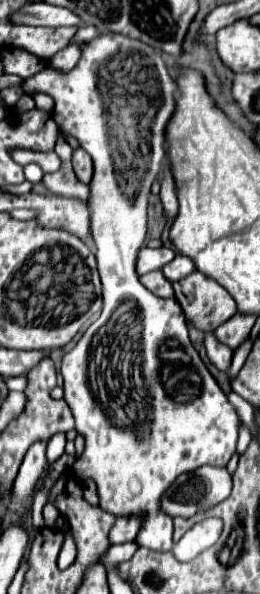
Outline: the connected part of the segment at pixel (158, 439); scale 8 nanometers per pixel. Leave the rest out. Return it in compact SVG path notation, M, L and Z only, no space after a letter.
M100 34L96 36L94 40L90 42L84 42L80 46L80 60L76 64L74 70L70 70L68 74L62 74L54 68L44 68L42 72L38 72L36 76L24 80L22 88L24 92L44 92L48 96L54 98L54 120L56 124L72 134L80 146L92 156L94 160L94 178L90 182L90 188L92 188L92 196L90 196L90 230L92 230L92 240L96 244L96 260L98 260L98 272L100 272L100 278L102 278L102 296L104 296L104 308L102 308L102 314L98 316L96 322L90 324L90 328L82 334L82 338L78 340L78 344L64 354L62 358L62 368L60 368L60 374L64 378L64 400L66 404L70 406L72 410L72 416L76 420L76 430L82 432L84 436L84 454L80 460L76 460L74 468L76 468L76 474L80 478L94 478L96 486L98 486L98 498L100 498L100 508L104 508L106 512L114 514L114 516L140 516L140 532L136 536L136 544L138 546L144 546L144 548L152 548L152 550L172 550L174 548L174 554L178 560L192 560L196 554L200 554L202 550L210 548L216 544L216 540L220 538L222 534L222 526L224 522L220 518L206 518L198 524L194 524L184 536L182 540L174 546L173 540L173 519L164 514L160 510L160 498L164 496L164 492L172 486L172 482L176 482L176 478L184 472L194 472L196 468L204 466L204 464L210 464L210 466L226 466L230 456L236 452L236 440L238 440L238 426L240 426L240 418L234 410L234 406L228 402L226 394L222 392L222 388L218 386L218 382L214 380L214 376L208 372L208 368L204 366L202 358L198 356L196 348L192 346L190 338L188 338L188 328L186 328L186 318L184 318L184 312L180 308L180 304L176 300L162 300L158 296L154 296L150 290L146 290L142 284L140 284L140 278L136 276L136 258L138 258L138 252L144 244L144 236L146 236L146 204L148 204L148 194L150 194L150 186L152 182L156 180L158 172L160 172L160 166L166 158L166 126L174 114L174 108L176 108L176 82L172 80L172 76L168 74L168 68L166 68L166 62L162 58L162 54L158 50L154 50L150 44L144 44L140 40L132 40L128 36L122 36L122 34Z

